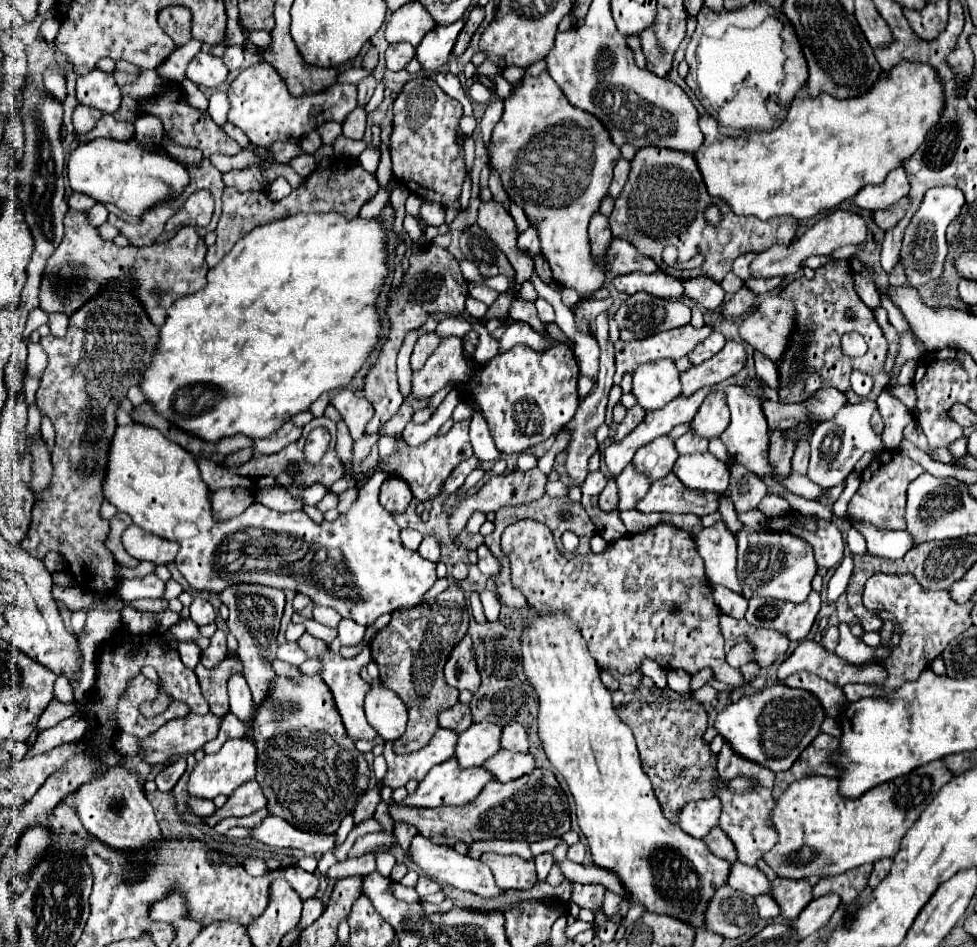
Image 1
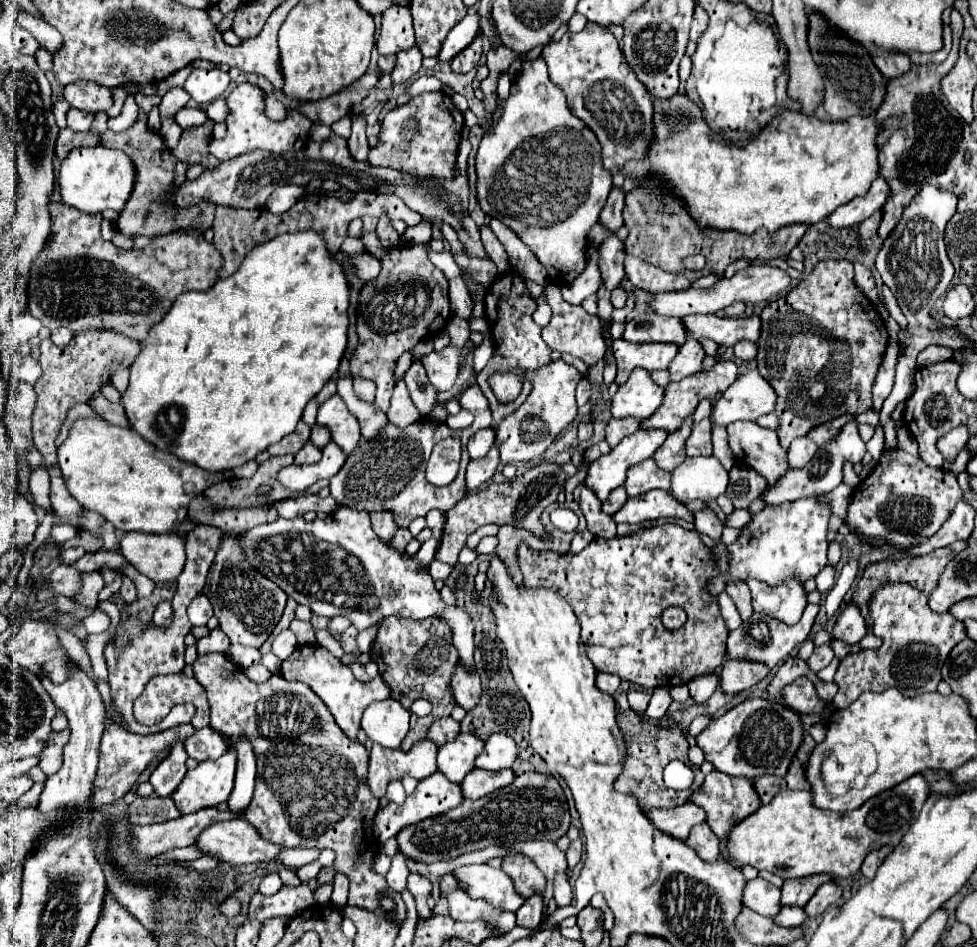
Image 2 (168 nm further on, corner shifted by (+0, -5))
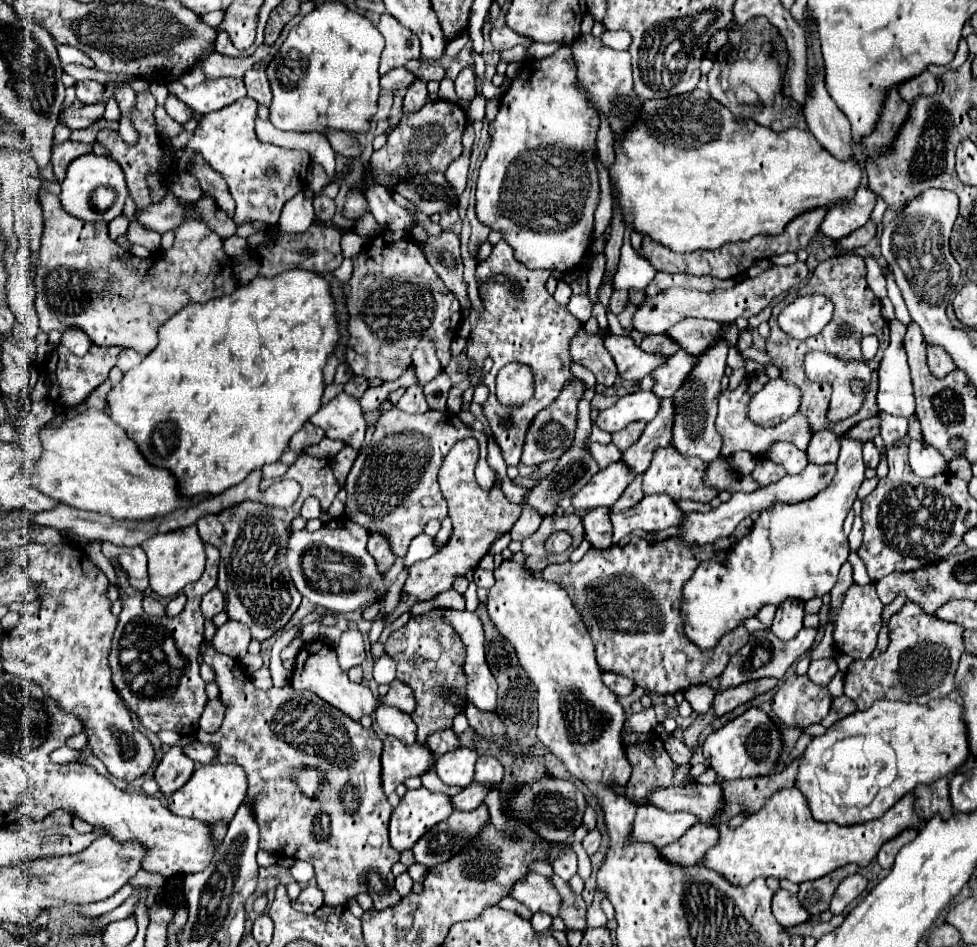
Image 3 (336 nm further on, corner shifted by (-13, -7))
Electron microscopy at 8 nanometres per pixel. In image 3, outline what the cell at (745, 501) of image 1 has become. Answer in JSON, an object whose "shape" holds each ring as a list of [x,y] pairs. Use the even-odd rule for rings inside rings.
{"shape":[[[758,460],[756,468],[752,470],[752,478],[760,484],[760,486],[768,486],[772,482],[778,482],[786,472],[782,468],[778,468],[776,464],[768,462],[768,460]]]}

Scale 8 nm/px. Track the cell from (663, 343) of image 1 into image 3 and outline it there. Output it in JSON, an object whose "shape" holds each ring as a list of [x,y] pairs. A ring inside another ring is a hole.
{"shape":[[[606,336],[606,348],[616,360],[618,374],[628,382],[640,382],[646,374],[668,362],[668,356],[644,352],[630,336]]]}

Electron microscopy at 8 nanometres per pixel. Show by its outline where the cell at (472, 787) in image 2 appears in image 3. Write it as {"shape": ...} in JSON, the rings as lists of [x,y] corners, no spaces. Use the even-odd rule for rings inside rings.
{"shape":[[[470,784],[466,788],[462,788],[460,792],[456,792],[452,796],[452,804],[454,804],[454,810],[472,810],[472,808],[478,808],[484,798],[488,796],[488,792],[494,788],[496,784]]]}

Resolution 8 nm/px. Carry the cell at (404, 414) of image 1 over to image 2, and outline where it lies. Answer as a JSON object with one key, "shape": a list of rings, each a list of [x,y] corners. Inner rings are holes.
{"shape":[[[405,382],[395,384],[391,406],[387,410],[387,418],[389,418],[391,424],[395,424],[399,428],[405,428],[405,426],[409,426],[409,424],[413,424],[413,422],[417,422],[421,418],[419,410],[415,408],[413,400],[409,398]]]}

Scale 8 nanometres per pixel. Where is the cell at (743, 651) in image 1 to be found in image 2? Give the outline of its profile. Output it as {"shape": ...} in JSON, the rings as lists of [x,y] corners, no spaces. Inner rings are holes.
{"shape":[[[715,674],[699,676],[699,678],[693,678],[687,686],[689,686],[689,694],[691,694],[693,702],[695,704],[703,704],[719,688],[719,678]]]}

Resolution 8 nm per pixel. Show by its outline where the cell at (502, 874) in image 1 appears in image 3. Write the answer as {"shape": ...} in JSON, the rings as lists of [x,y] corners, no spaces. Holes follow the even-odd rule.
{"shape":[[[552,874],[552,884],[554,888],[560,892],[560,918],[566,920],[566,928],[568,930],[586,930],[586,904],[584,902],[576,902],[576,896],[572,894],[568,882],[560,880],[560,876]]]}

